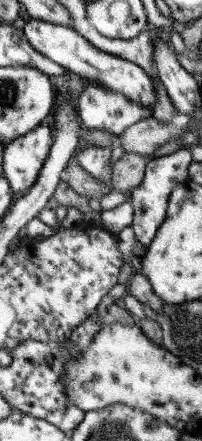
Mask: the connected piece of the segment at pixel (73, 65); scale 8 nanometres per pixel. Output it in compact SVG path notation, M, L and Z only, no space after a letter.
M31 18L25 21L23 32L30 45L42 55L74 72L88 82L98 82L115 92L126 94L133 102L153 110L155 106L155 87L153 79L139 66L94 47L72 27L54 25L42 19Z

